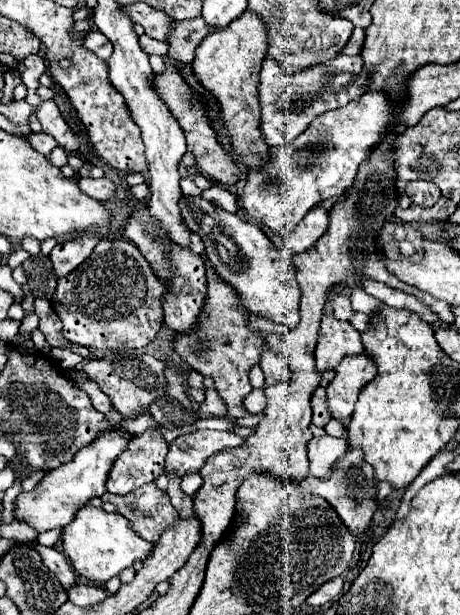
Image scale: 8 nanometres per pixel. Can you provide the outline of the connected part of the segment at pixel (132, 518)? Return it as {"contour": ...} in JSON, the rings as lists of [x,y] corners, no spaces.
{"contour":[[[152,482],[132,490],[126,496],[114,496],[106,492],[102,498],[112,502],[116,512],[128,518],[130,528],[148,542],[156,542],[162,530],[166,530],[166,526],[178,518],[178,512],[170,504],[168,494],[160,492]]]}

